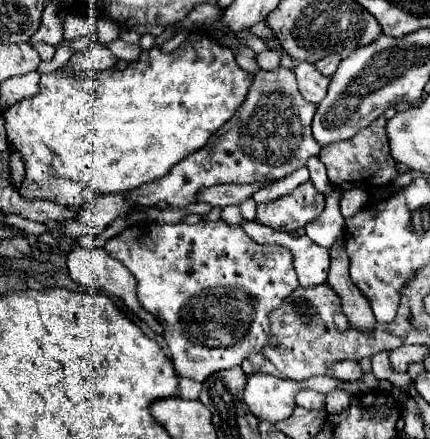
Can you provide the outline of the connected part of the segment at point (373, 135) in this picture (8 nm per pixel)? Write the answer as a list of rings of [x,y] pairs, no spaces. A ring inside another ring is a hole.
[[[379,117],[375,119],[375,123],[371,123],[371,127],[365,127],[363,131],[359,131],[355,135],[355,139],[349,139],[347,143],[333,143],[321,149],[319,159],[327,169],[327,177],[329,181],[339,187],[383,187],[389,185],[397,175],[397,163],[391,159],[389,153],[389,143],[387,143],[387,131],[385,131],[387,119]]]

